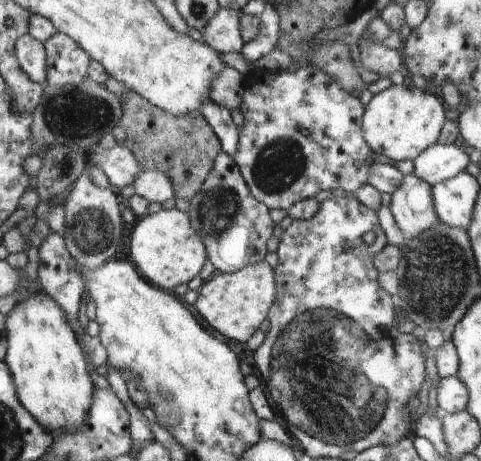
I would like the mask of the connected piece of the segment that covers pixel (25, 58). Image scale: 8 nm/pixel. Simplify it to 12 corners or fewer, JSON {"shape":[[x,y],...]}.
{"shape":[[26,32],[16,40],[23,72],[46,86],[44,46]]}

